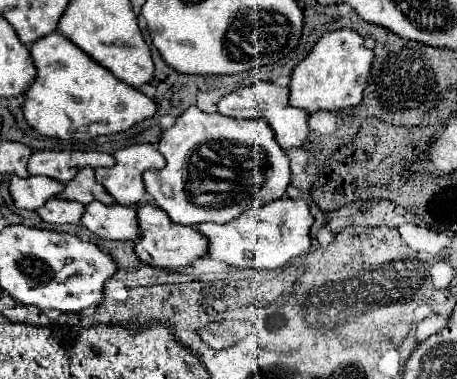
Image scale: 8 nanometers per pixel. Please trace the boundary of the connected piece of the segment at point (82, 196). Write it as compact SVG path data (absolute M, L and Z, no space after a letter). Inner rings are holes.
M86 168L86 170L80 170L74 178L74 182L68 182L64 192L60 194L62 200L76 200L84 206L88 206L92 200L98 200L106 206L114 204L114 200L110 198L110 194L104 190L104 186L100 186L94 178L94 170L92 168Z

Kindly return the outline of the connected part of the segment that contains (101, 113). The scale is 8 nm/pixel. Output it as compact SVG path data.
M52 32L30 46L38 78L26 92L26 122L40 134L60 140L96 138L126 132L134 124L156 114L156 102L140 90L118 80L110 70L94 62L86 52L60 34Z

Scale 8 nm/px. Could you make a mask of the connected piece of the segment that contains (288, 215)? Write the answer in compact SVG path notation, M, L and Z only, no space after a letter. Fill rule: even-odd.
M280 198L262 208L246 210L242 216L228 224L212 224L204 222L196 226L208 240L208 256L216 260L224 260L236 268L262 268L276 270L282 268L288 260L306 254L310 248L310 226L314 218L304 200Z

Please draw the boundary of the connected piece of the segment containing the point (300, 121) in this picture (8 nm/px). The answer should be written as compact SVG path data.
M254 82L250 86L236 88L234 92L226 94L218 102L218 112L222 116L230 116L230 118L264 118L270 124L270 128L274 130L276 140L284 150L300 148L302 144L308 142L308 136L310 136L310 128L308 128L310 114L306 110L298 110L298 108L290 106L288 96L290 96L290 90L282 88L274 82Z

